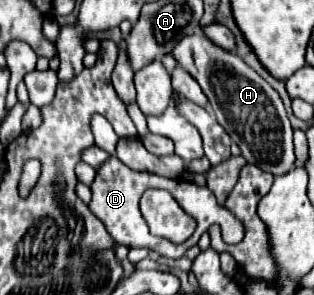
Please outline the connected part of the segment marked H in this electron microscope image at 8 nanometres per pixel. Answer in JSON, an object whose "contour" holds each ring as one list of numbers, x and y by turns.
{"contour":[[202,33,182,37,172,55,178,65,184,67,198,81,210,101,218,123,226,129,226,133,230,133,232,141,240,147,242,157,248,163,272,173,274,177,294,169,292,127,286,117,286,109,278,93,258,73,254,73,234,53,216,47]]}

